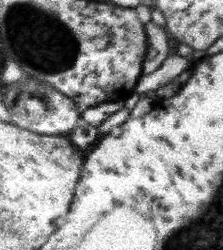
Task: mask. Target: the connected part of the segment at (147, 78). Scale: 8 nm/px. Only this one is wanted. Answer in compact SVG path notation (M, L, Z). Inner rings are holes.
M179 54L170 55L163 61L159 69L138 78L135 91L142 96L148 91L156 91L159 87L178 79L180 74L190 70L190 66L192 66L190 57L183 57Z

